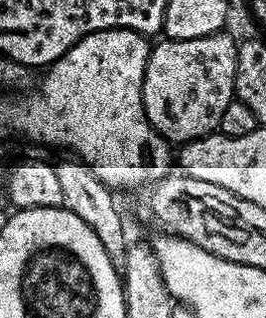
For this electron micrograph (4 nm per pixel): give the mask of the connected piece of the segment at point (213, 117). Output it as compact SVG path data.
M225 30L213 32L202 38L159 40L159 44L155 43L151 47L142 87L144 114L148 122L167 142L175 142L174 140L187 142L213 133L224 115L224 110L228 107L228 102L235 99L234 79L239 42L230 37Z

